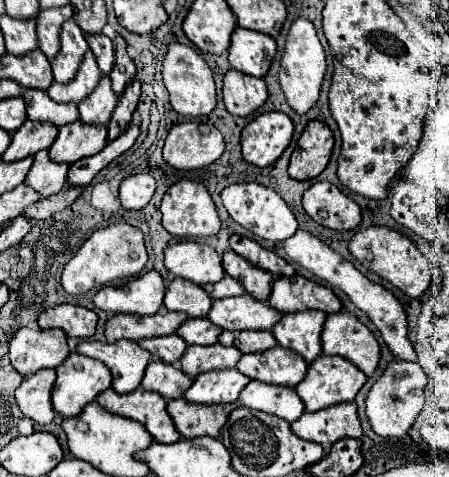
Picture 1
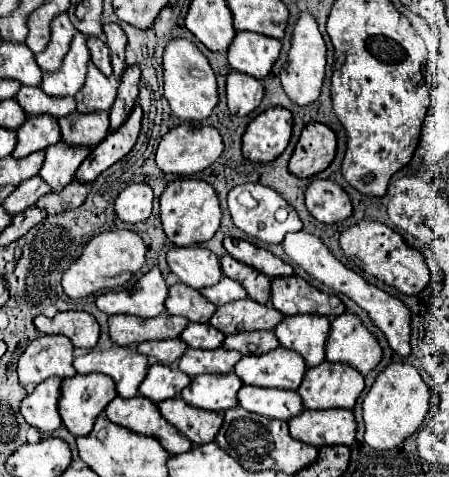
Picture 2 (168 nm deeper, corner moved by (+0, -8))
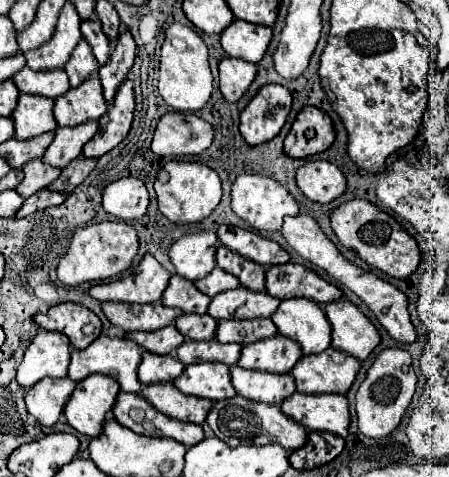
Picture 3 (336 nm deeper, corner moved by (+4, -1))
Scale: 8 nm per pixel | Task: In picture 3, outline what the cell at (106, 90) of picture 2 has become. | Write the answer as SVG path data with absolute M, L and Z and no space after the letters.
M84 39L74 49L72 61L68 61L68 65L66 65L64 71L68 73L68 79L70 79L70 87L72 89L76 89L86 79L90 79L94 73L98 73L98 61L94 59L92 49L90 49L90 45Z

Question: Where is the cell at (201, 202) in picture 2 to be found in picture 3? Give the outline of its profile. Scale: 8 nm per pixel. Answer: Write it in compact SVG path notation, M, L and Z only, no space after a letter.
M168 161L158 173L154 181L154 189L162 215L178 225L204 221L206 217L212 215L212 211L216 209L222 197L218 175L210 167L192 161Z

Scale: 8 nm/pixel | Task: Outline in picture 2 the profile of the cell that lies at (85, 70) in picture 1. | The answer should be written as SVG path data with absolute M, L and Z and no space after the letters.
M76 32L68 54L64 56L64 64L60 72L42 72L40 88L50 96L74 96L86 78L86 64L90 60L90 52L86 48L86 36Z

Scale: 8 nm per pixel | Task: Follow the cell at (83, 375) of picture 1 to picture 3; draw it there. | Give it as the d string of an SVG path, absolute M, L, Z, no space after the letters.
M90 375L80 381L70 395L64 415L68 423L82 435L96 437L102 431L102 421L112 409L120 385L108 375Z

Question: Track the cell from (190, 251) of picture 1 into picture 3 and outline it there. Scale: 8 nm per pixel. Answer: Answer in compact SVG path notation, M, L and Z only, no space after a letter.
M212 231L188 233L172 243L168 255L176 267L176 275L196 281L206 277L216 267L218 237Z

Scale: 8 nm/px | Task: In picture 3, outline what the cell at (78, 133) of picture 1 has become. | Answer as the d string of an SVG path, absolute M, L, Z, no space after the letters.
M98 77L84 81L78 89L70 89L66 97L54 101L54 117L60 127L76 127L86 121L98 121L108 111Z

